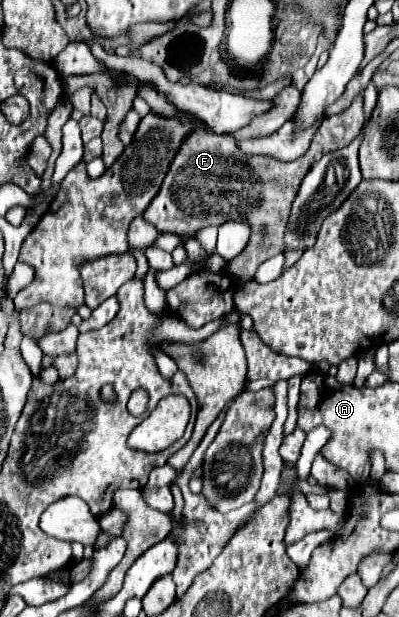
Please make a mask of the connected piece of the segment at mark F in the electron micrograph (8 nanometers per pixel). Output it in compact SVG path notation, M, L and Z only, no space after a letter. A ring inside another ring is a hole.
M357 96L345 112L323 118L309 150L293 162L279 162L265 156L245 156L237 148L237 142L233 138L217 136L209 130L195 130L179 146L161 184L161 190L151 200L143 218L159 232L173 232L179 236L185 236L185 232L189 232L189 236L195 236L197 230L211 224L219 226L225 220L249 220L249 224L253 226L253 236L245 250L237 258L227 262L227 274L239 284L251 282L259 264L271 256L277 256L283 250L285 226L289 222L291 204L309 168L323 154L335 152L351 144L359 134L361 126L363 96ZM261 228L267 228L265 236L261 236Z

